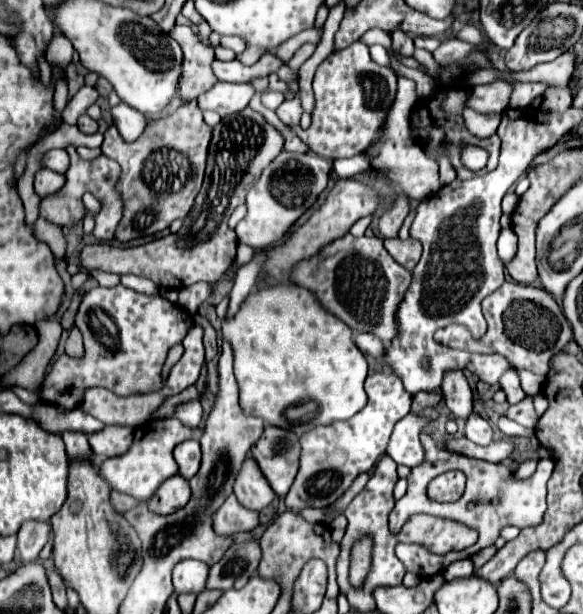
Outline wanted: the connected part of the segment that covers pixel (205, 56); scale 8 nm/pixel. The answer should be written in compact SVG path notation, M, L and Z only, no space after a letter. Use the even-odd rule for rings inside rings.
M174 25L170 31L170 37L178 41L178 45L184 51L184 63L182 63L182 79L180 79L180 97L184 103L198 99L202 93L206 93L214 83L214 75L210 71L210 63L214 61L212 47L206 47L198 41L192 27Z

